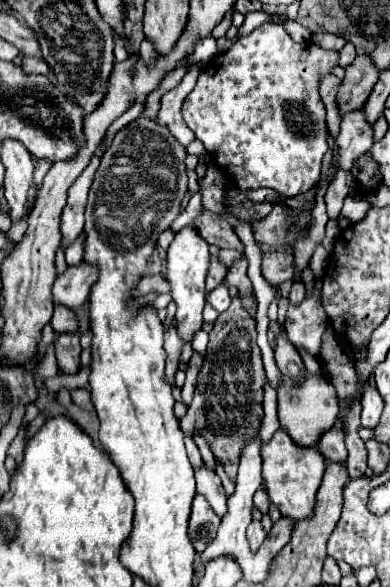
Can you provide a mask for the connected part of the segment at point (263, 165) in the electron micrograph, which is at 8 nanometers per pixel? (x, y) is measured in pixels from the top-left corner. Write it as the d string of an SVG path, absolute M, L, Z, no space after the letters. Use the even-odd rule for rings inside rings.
M264 23L206 65L194 91L184 99L184 121L222 171L226 171L226 177L242 191L272 187L284 197L304 193L318 183L320 163L328 151L326 109L320 97L320 81L324 75L330 75L334 67L338 67L338 51L322 49L312 41L296 43L284 27Z

